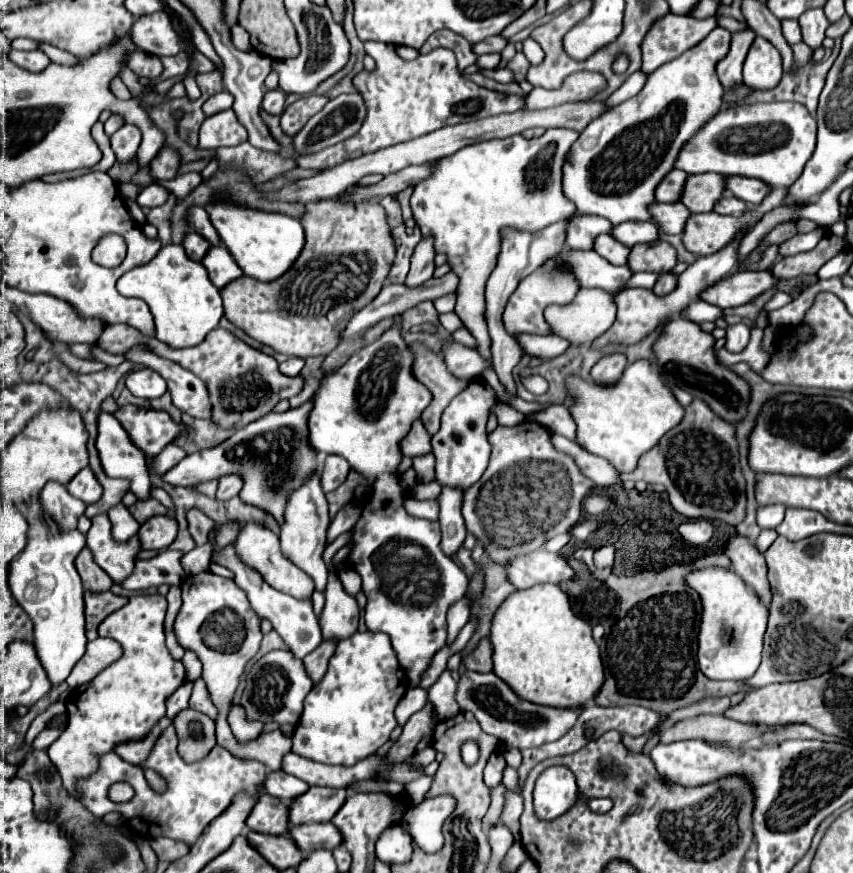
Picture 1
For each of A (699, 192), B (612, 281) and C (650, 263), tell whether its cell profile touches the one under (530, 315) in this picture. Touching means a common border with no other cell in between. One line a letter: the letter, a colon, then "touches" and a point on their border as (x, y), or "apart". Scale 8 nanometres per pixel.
A: apart
B: touches (571, 270)
C: apart

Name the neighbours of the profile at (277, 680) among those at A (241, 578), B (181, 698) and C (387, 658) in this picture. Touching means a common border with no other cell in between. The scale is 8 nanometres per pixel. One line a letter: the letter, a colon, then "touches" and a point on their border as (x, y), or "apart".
A: touches (293, 653)
B: apart
C: touches (303, 706)

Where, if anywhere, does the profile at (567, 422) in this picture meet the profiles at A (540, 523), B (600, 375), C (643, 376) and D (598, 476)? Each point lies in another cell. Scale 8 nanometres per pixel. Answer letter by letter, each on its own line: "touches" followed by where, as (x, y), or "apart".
A: touches (539, 424)
B: apart
C: touches (575, 425)
D: touches (566, 438)

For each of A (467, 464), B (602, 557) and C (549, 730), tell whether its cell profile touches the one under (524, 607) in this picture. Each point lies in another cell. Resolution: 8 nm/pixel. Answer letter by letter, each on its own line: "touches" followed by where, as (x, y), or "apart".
A: apart
B: apart
C: touches (527, 699)

